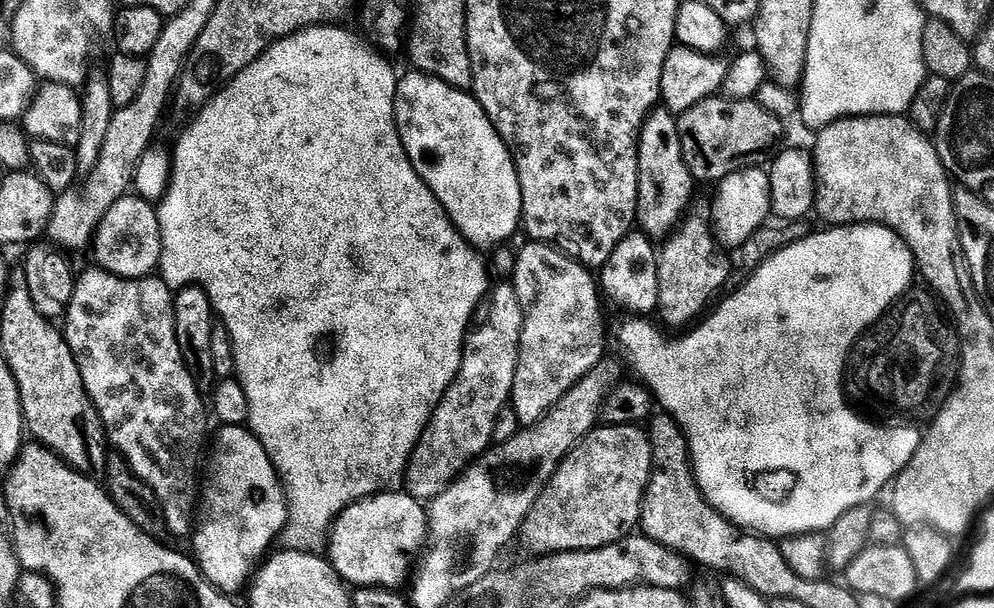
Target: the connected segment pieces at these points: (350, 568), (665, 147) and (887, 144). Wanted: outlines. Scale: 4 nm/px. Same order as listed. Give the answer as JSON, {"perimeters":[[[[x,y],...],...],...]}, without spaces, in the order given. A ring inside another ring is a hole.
{"perimeters":[[[[385,490],[377,492],[374,496],[368,496],[365,500],[357,500],[355,504],[344,509],[336,517],[331,528],[332,556],[330,555],[330,563],[341,580],[349,585],[357,584],[355,587],[360,590],[365,588],[396,590],[399,589],[399,584],[407,578],[416,551],[429,539],[429,513],[425,505],[411,494],[403,496],[400,490]],[[360,536],[392,536],[392,540],[360,540]]],[[[667,106],[657,107],[644,120],[640,131],[640,171],[656,183],[656,204],[662,211],[673,212],[676,216],[681,215],[680,217],[689,211],[687,208],[692,200],[694,177],[692,168],[684,157],[677,113]]],[[[878,115],[878,116],[860,116],[857,118],[843,119],[834,123],[829,128],[823,128],[819,131],[820,141],[816,144],[816,172],[820,175],[820,202],[816,208],[820,211],[820,216],[832,226],[847,226],[849,224],[882,224],[892,231],[900,233],[900,237],[908,244],[911,240],[960,240],[960,229],[952,201],[954,191],[953,181],[950,179],[950,173],[944,166],[941,153],[938,148],[931,144],[929,137],[921,132],[907,115]]]]}

